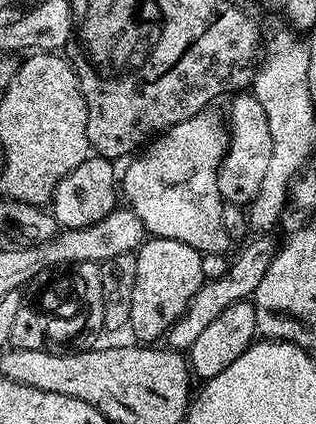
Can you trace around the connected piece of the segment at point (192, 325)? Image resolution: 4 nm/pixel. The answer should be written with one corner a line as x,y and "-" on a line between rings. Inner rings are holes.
271,237
255,238
259,239
253,240
254,238
252,238
240,246
244,247
240,249
236,259
230,260
225,277
208,279
204,282
202,289
195,294
183,316
167,330
165,343
168,348
173,351
190,352
197,337
201,337
201,333
205,333
206,327
213,325
213,321
217,321
217,317
221,317
221,313
225,313
225,309
229,309
229,305
250,300
254,296
257,285
261,285
265,272
269,270
269,265
273,265
277,250
276,240
267,239

